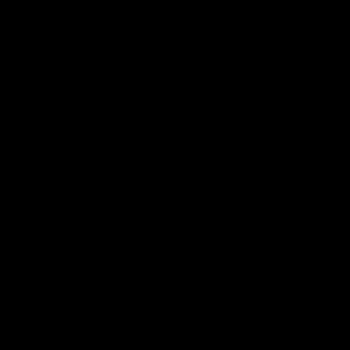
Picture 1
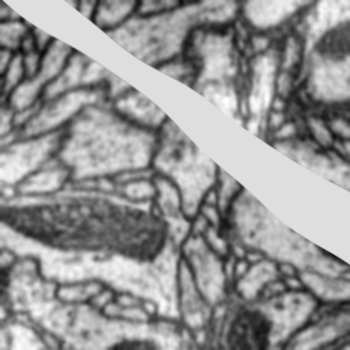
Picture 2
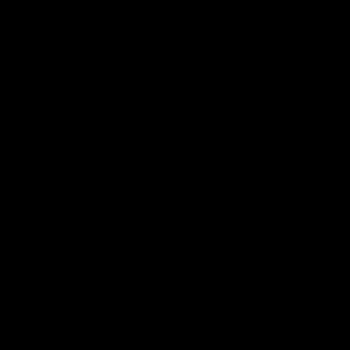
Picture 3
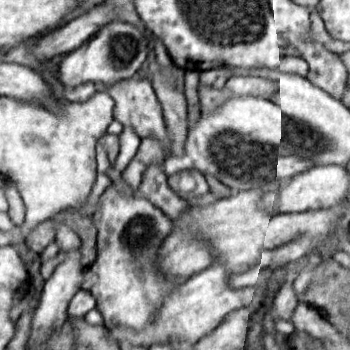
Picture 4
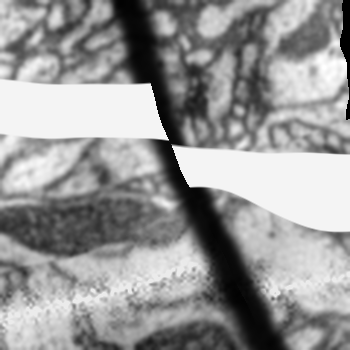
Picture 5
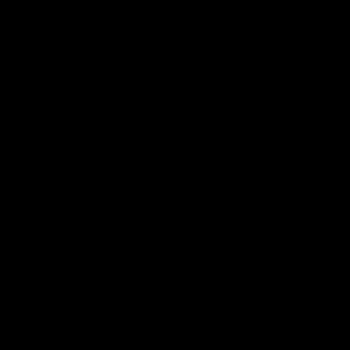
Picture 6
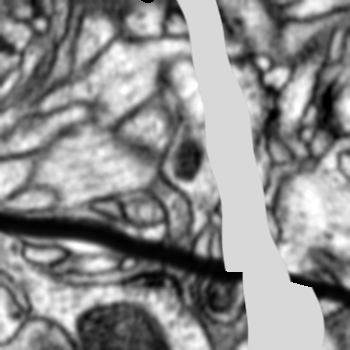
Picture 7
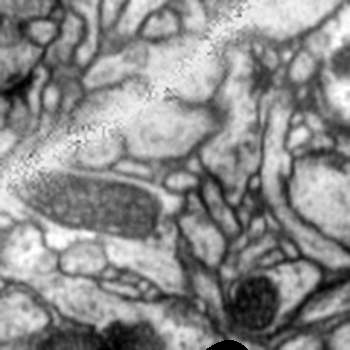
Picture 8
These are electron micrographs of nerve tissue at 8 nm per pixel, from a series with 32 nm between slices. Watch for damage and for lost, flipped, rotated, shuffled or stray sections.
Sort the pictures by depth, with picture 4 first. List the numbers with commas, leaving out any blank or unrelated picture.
4, 7, 5, 2, 8

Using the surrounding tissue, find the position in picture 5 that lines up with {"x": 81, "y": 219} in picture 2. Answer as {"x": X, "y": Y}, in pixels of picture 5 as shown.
{"x": 62, "y": 222}

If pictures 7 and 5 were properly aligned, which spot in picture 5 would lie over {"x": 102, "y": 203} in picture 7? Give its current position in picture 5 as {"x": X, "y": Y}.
{"x": 139, "y": 183}

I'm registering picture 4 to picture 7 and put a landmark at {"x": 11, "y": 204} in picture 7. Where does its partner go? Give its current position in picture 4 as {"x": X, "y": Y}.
{"x": 297, "y": 166}

